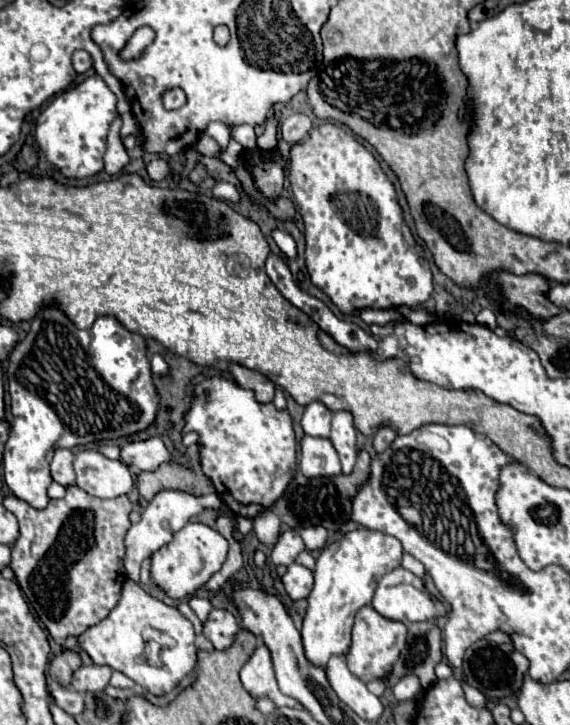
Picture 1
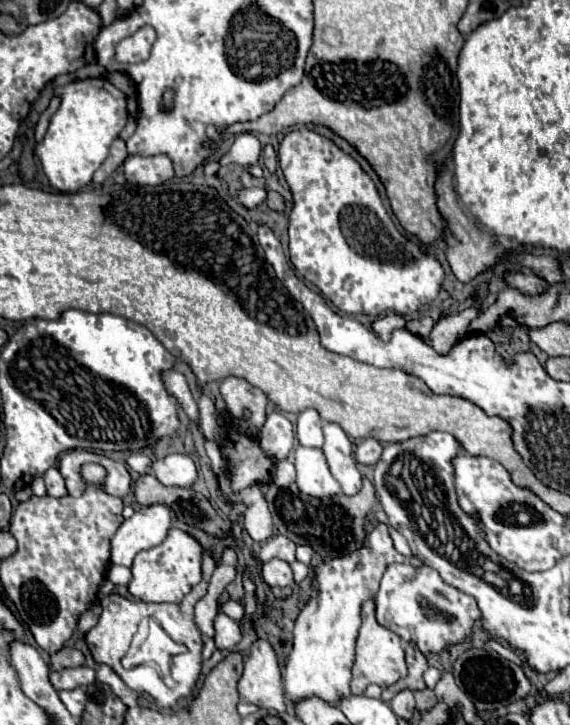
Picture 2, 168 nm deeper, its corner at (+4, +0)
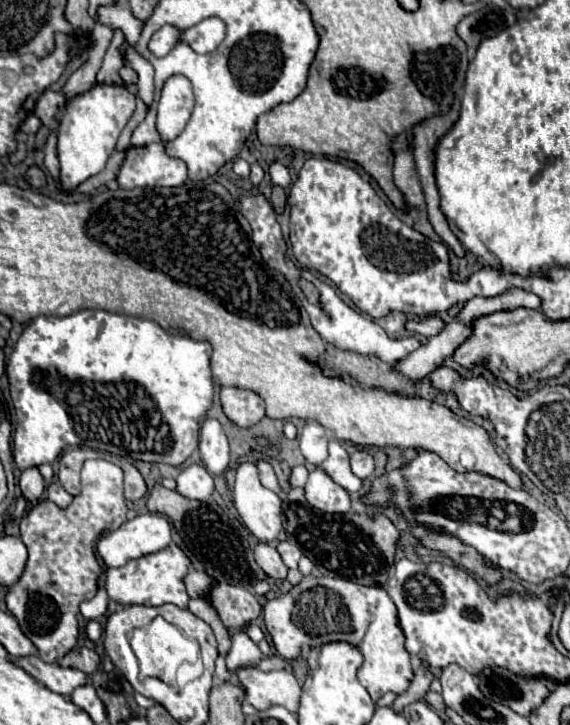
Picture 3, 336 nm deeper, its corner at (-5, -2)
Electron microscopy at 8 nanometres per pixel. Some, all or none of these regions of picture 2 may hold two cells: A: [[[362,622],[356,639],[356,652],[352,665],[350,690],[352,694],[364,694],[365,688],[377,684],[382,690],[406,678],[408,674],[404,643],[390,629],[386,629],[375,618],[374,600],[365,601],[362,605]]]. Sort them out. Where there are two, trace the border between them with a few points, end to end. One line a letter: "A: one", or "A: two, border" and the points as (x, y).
A: one

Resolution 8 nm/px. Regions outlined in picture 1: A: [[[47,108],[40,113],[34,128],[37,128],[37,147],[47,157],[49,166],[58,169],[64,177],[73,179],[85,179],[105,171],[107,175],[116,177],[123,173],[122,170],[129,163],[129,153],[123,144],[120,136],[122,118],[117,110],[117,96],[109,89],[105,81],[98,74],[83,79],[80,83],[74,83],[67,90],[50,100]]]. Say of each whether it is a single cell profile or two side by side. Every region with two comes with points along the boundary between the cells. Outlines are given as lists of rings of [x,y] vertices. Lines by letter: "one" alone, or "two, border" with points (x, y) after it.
A: two, border (119, 116), (110, 124), (107, 133), (106, 149), (103, 156), (103, 170)

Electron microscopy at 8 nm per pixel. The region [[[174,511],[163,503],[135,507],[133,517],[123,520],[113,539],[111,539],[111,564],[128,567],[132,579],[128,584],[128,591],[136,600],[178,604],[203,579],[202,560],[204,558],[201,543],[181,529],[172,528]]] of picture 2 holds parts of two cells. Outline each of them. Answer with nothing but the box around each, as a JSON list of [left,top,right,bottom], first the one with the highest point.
[[111,503,174,568],[128,528,203,604]]

